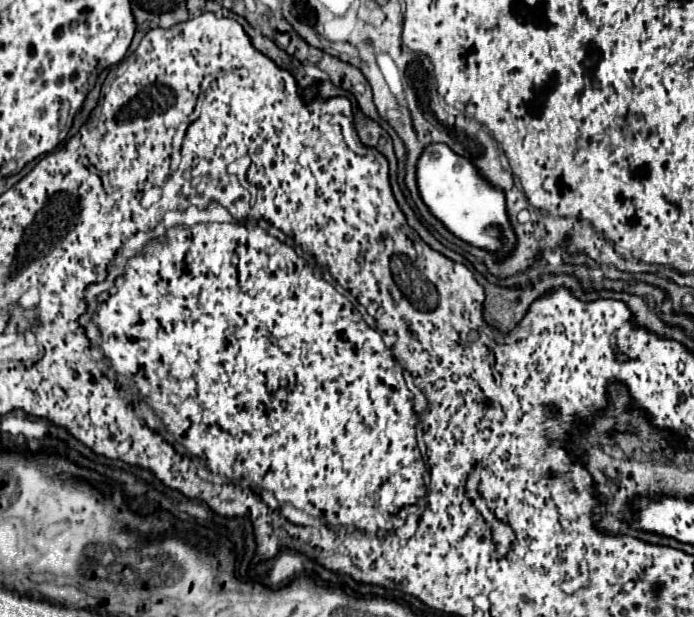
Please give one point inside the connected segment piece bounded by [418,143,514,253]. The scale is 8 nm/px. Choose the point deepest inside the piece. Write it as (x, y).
(450, 185)

